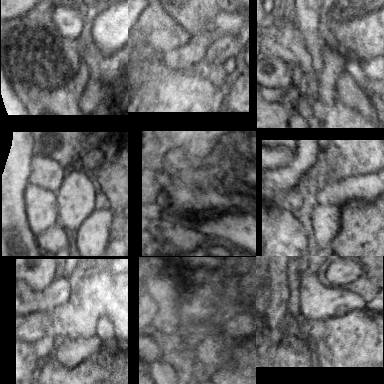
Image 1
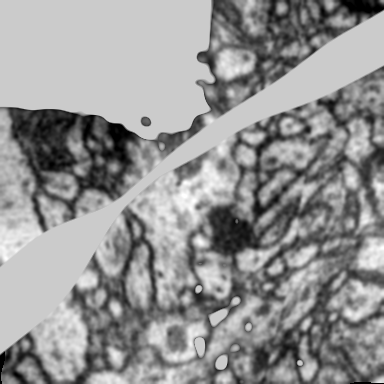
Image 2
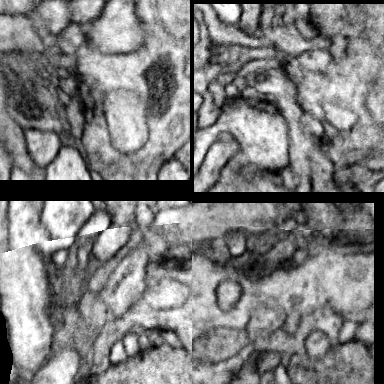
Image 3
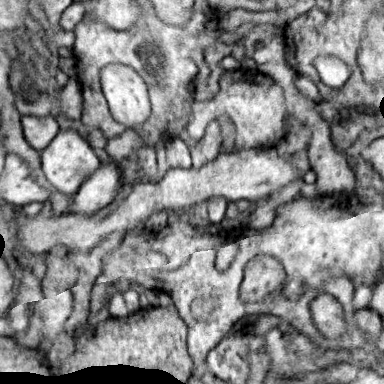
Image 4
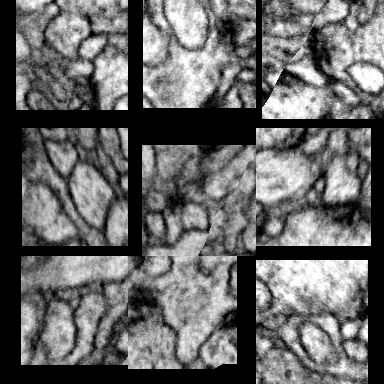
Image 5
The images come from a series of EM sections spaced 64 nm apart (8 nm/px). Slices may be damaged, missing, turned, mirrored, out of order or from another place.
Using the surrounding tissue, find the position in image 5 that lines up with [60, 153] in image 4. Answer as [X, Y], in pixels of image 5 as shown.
[83, 183]

